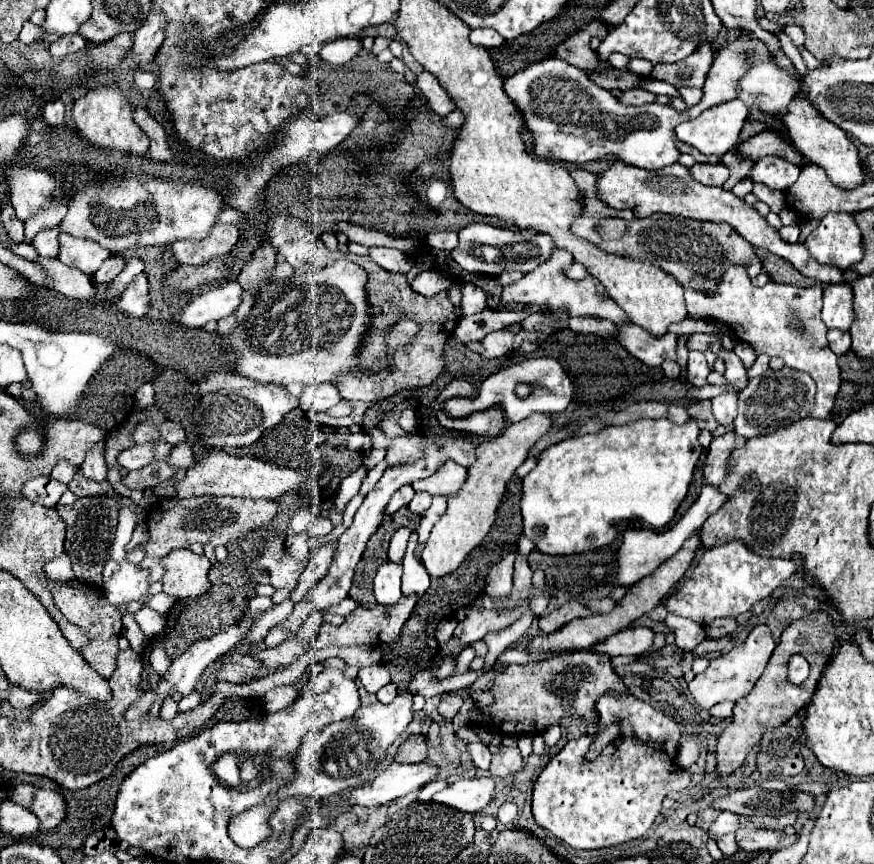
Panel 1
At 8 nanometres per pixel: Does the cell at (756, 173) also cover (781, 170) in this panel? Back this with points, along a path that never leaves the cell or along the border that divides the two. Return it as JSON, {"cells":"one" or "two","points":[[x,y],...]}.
{"cells":"one","points":[[780,173]]}

